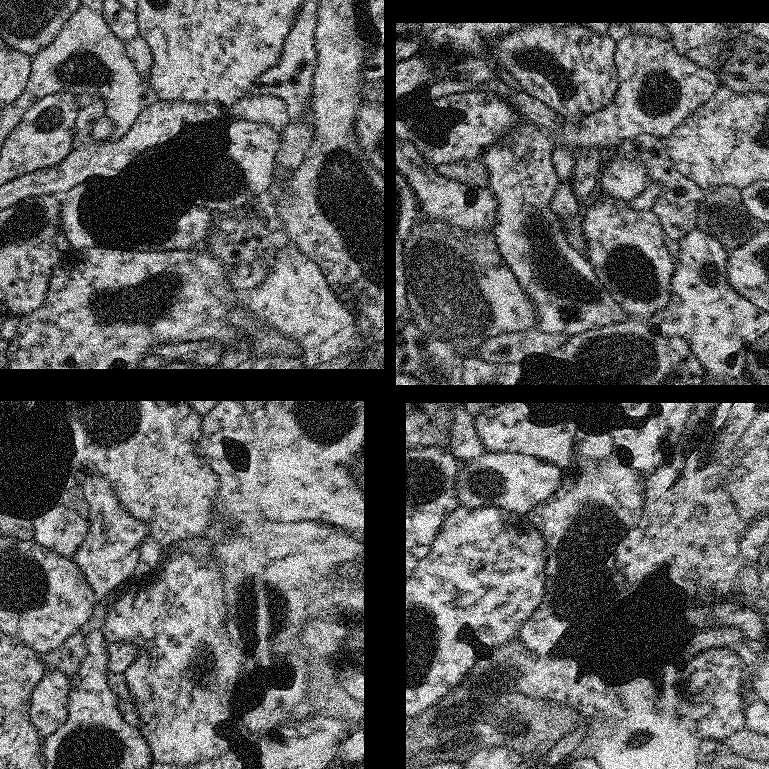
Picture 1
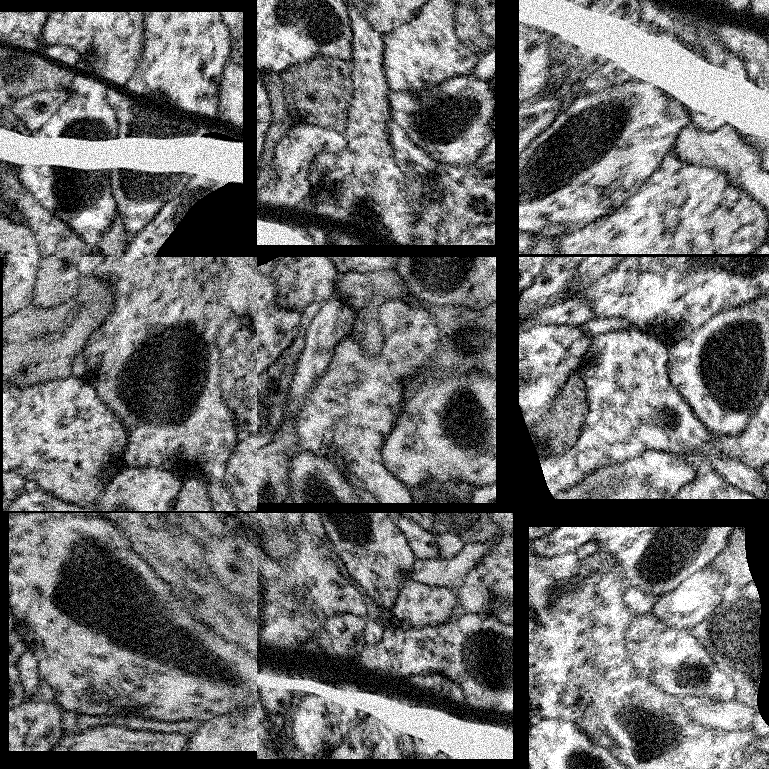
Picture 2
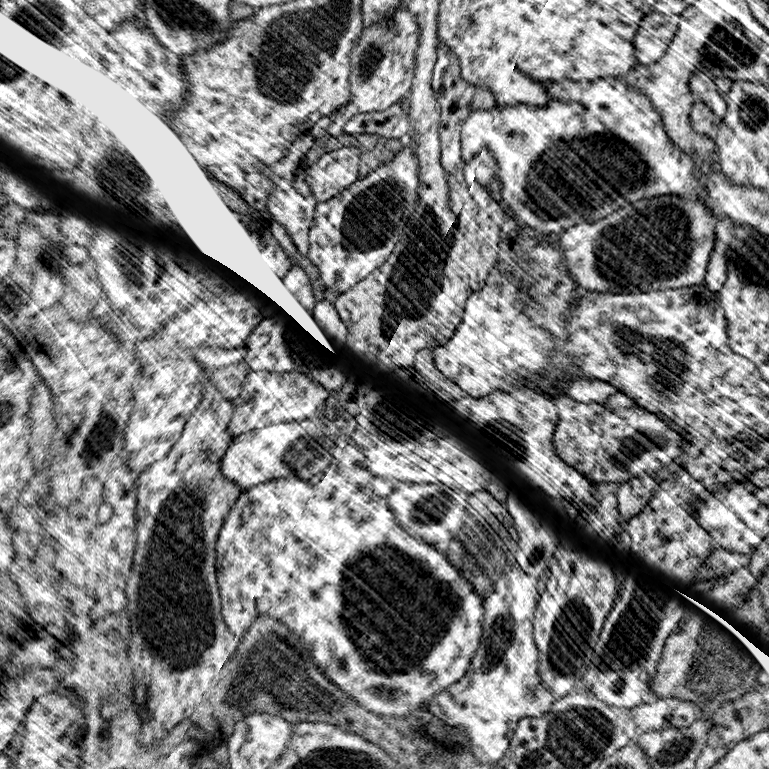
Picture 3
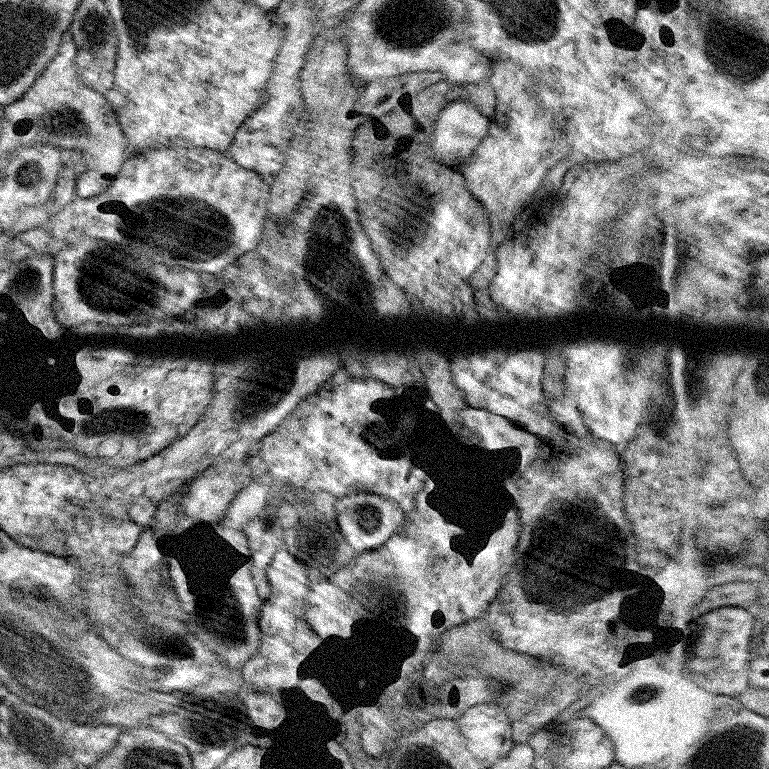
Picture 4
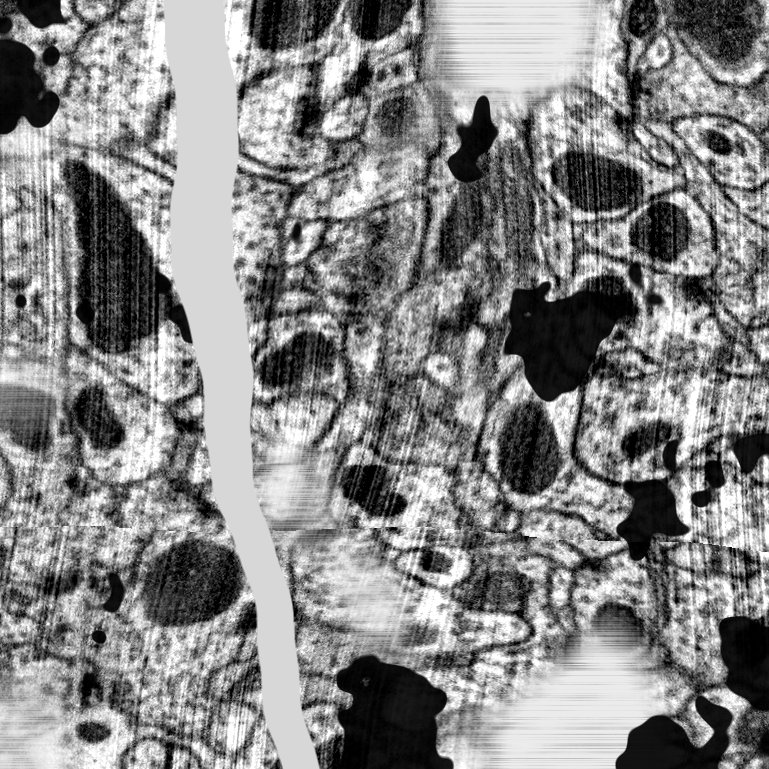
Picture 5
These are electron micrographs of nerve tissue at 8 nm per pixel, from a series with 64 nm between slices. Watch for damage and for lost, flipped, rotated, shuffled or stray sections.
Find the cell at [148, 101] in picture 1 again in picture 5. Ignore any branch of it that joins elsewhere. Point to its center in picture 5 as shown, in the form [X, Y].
[684, 88]

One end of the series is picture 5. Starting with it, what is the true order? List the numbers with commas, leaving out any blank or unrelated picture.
5, 2, 4, 1, 3

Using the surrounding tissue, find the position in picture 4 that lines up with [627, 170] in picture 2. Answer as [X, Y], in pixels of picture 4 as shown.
[198, 168]

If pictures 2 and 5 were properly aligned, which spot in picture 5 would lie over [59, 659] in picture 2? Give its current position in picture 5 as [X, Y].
[261, 247]

